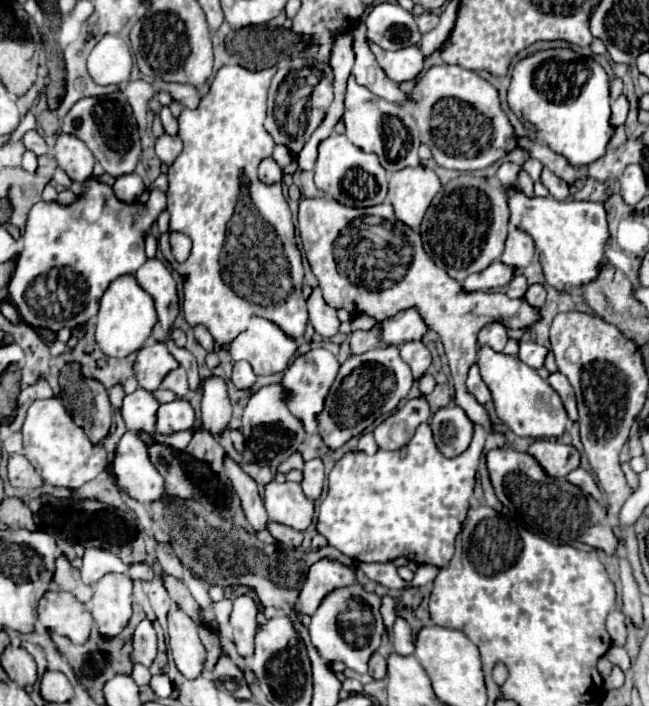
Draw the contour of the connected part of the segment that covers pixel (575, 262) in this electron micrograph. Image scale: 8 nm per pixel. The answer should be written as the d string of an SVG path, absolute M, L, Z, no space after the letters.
M509 190L509 210L511 210L511 224L529 232L535 240L535 248L543 266L543 274L547 284L559 292L577 290L599 276L599 270L605 260L605 246L609 244L609 228L607 228L607 212L605 202L559 202L553 196L547 198L527 198L519 190Z

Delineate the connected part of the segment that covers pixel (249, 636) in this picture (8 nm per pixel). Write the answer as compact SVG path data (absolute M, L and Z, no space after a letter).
M239 596L233 600L233 612L229 624L233 628L233 642L243 658L253 656L253 636L257 632L257 604L251 596Z

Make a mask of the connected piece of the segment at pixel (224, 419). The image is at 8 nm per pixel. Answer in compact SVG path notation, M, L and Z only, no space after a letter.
M207 376L201 384L201 422L199 428L209 434L221 434L231 420L231 402L227 396L227 382L221 376Z

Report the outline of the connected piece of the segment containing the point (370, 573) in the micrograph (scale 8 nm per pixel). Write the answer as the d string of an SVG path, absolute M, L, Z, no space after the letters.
M385 562L385 564L359 564L359 570L373 582L379 582L387 588L395 588L395 590L401 590L401 588L407 588L409 582L405 582L399 574L397 574L397 568L393 566L393 562Z

